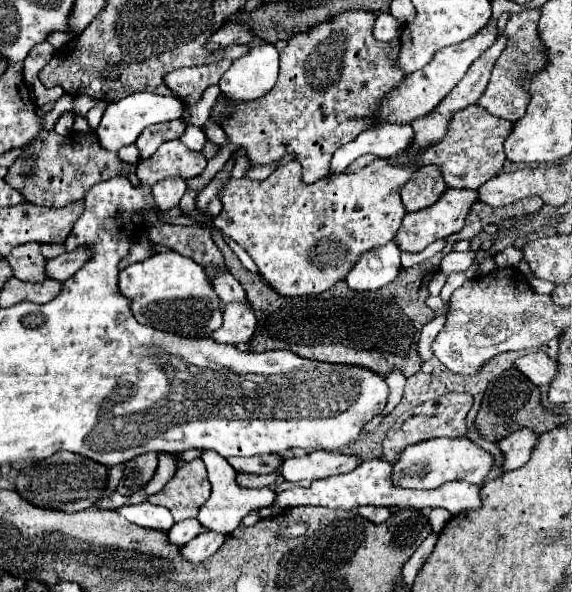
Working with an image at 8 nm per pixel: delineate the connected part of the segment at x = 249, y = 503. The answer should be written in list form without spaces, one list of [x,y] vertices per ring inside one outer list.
[[[202,450],[200,456],[208,468],[208,478],[212,484],[212,494],[210,498],[204,502],[204,506],[200,508],[198,520],[212,532],[220,532],[220,534],[230,534],[232,530],[236,530],[242,524],[242,518],[252,512],[252,510],[260,510],[260,508],[270,508],[276,502],[276,492],[272,488],[258,488],[258,490],[248,490],[236,484],[234,472],[228,468],[230,464],[220,456],[214,454],[212,450]]]

